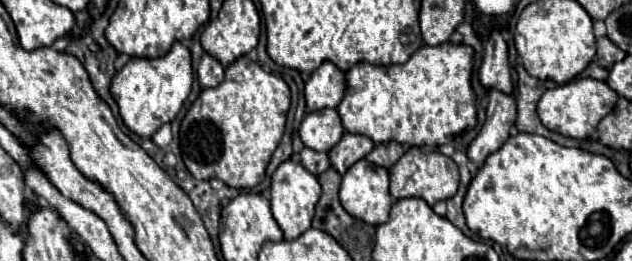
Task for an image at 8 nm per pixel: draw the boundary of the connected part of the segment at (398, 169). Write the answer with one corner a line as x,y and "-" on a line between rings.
410,147
398,159
398,163
390,167
390,195
394,199
418,197
418,199
424,199
430,207
434,207
434,203
450,199
456,193
458,183
460,183
460,177
458,177
456,163
438,151
422,151
420,147

